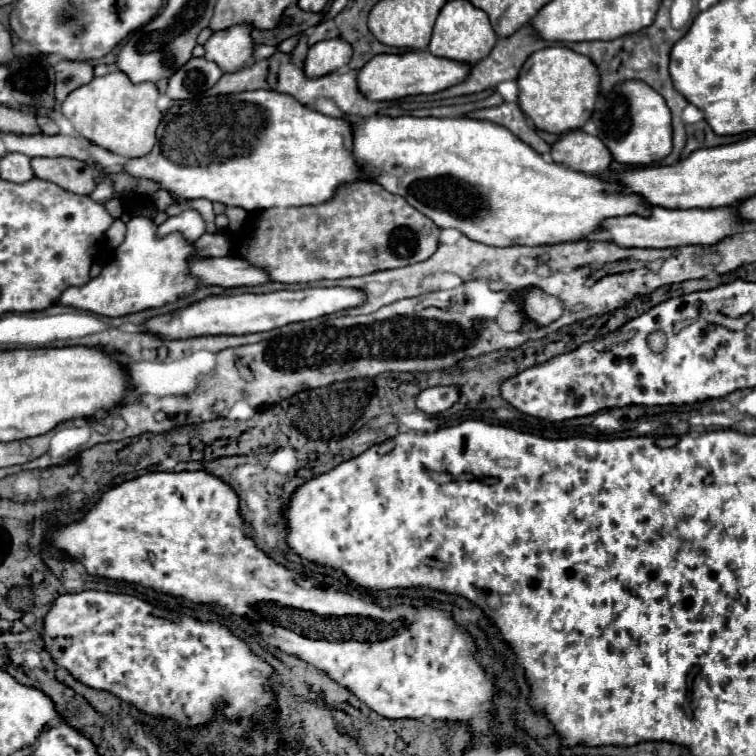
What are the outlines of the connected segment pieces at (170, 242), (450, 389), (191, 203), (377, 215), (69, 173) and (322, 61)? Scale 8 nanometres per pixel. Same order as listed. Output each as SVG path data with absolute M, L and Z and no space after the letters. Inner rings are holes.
M133 216L127 222L127 236L115 250L113 260L103 266L101 274L97 278L91 278L87 284L69 286L59 296L59 304L113 318L175 302L177 298L181 298L181 294L195 290L197 282L193 282L189 274L185 274L185 262L189 262L189 258L199 258L193 244L181 242L179 234L157 238L155 230L157 226L153 220Z
M433 386L419 392L415 404L425 414L437 414L451 408L459 400L459 396L461 396L459 386Z
M207 199L188 200L185 204L188 208L197 210L206 223L206 232L215 233L217 227L215 225L216 214L213 211L213 203Z
M369 180L343 184L331 200L317 206L263 210L251 222L249 240L241 242L241 246L249 244L245 260L281 284L307 284L401 268L427 260L439 246L439 228L425 214Z
M33 158L31 168L37 178L53 182L75 194L91 194L95 190L93 168L75 158Z
M343 38L323 40L309 48L305 58L305 74L309 78L319 78L339 70L341 66L349 64L353 48Z

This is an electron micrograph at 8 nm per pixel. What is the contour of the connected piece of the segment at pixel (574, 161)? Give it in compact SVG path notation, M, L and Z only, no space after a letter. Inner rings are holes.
M583 130L563 134L551 146L551 156L553 162L567 164L571 170L595 176L607 172L613 160L609 148L597 136L591 136Z

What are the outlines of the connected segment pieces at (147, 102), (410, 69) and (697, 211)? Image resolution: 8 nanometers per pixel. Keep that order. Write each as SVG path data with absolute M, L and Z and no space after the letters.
M115 70L73 90L61 104L61 114L89 142L125 158L139 158L149 154L155 144L155 130L163 116L157 110L157 98L153 82L133 84L125 72Z
M411 50L403 54L379 54L371 58L357 76L361 92L369 100L395 100L413 94L435 94L449 86L461 84L471 74L467 62L457 62L449 58L437 58L429 50Z
M651 208L649 216L627 214L607 218L601 224L601 238L609 240L621 248L677 248L687 244L717 244L725 236L733 234L741 226L735 208L691 208L691 210L667 210L667 208Z

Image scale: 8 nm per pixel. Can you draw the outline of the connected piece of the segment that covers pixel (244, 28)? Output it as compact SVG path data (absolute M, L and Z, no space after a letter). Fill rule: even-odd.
M237 24L227 30L213 32L205 42L205 58L221 66L223 72L239 72L247 68L255 62L251 30L251 24Z

